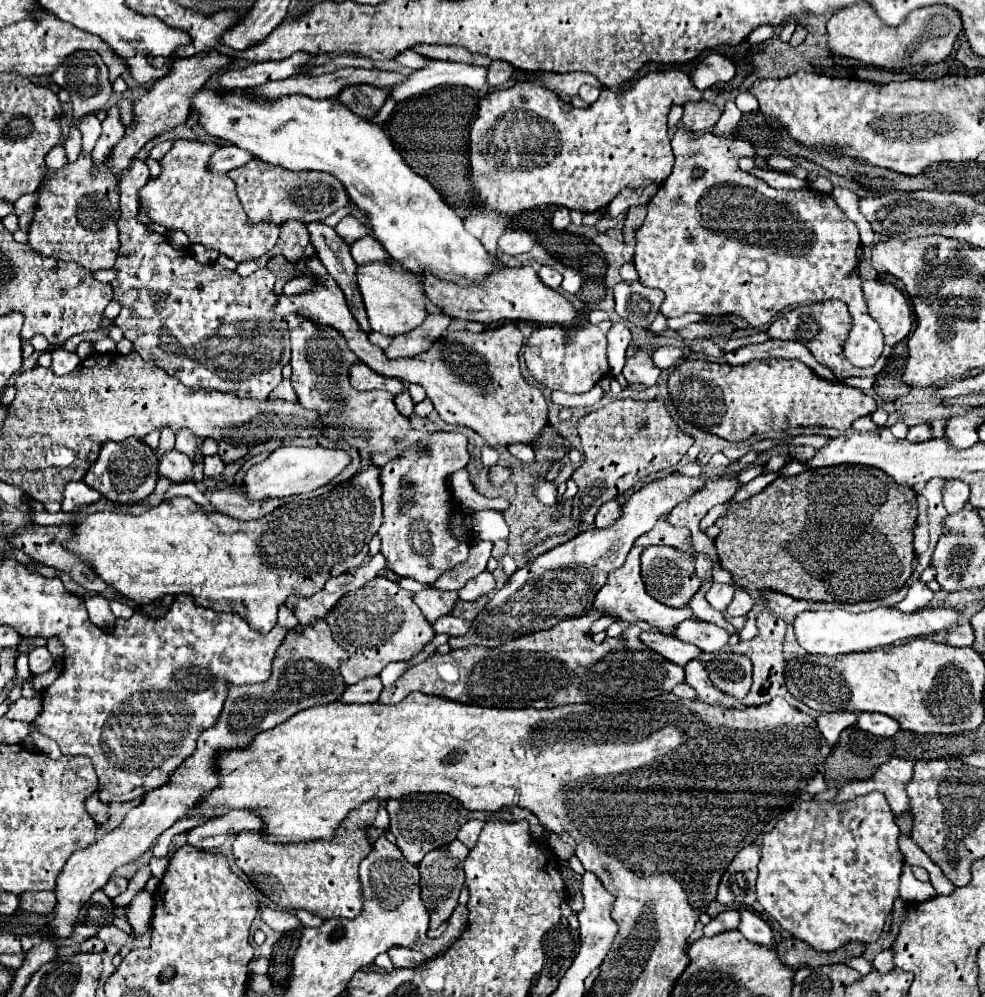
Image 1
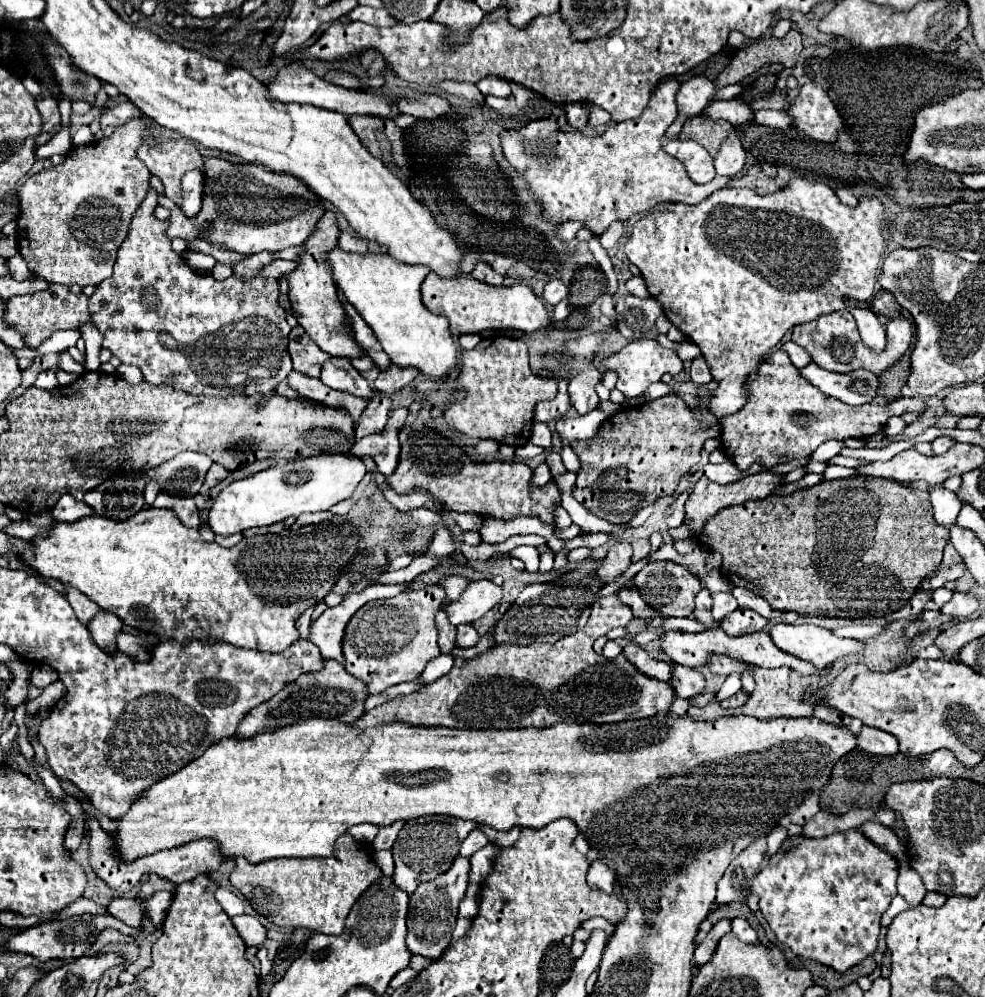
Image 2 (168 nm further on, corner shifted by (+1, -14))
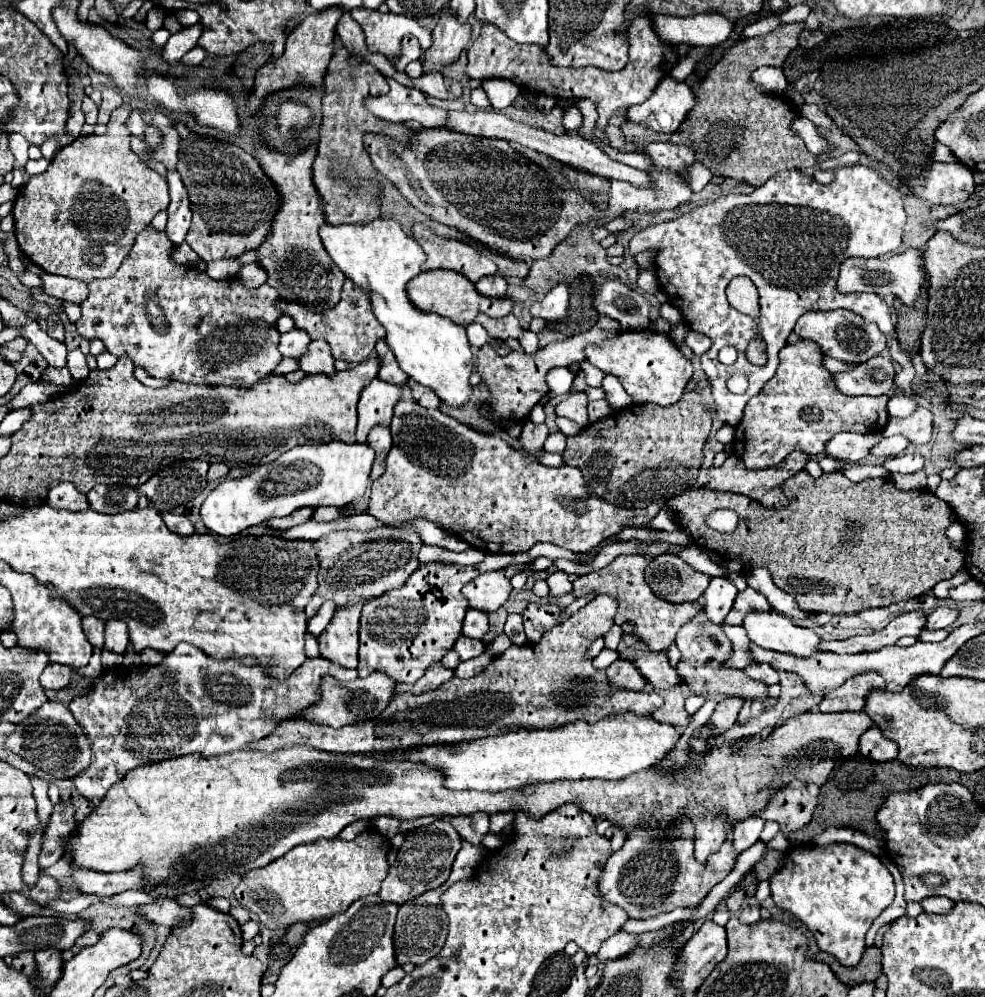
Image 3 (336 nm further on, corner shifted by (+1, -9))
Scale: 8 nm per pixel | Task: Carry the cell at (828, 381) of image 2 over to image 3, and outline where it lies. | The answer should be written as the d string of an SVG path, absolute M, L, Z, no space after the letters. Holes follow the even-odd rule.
M873 356L871 360L853 366L851 370L835 374L835 386L845 396L891 396L895 386L895 368L893 362L881 356Z

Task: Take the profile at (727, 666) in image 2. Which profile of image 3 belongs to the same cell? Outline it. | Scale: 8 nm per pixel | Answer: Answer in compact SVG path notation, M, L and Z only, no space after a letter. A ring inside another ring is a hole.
M755 662L755 664L745 666L743 672L745 672L749 678L761 680L761 682L765 682L765 684L777 684L777 682L779 682L777 672L775 672L773 668L769 668L767 664L759 664L759 662Z

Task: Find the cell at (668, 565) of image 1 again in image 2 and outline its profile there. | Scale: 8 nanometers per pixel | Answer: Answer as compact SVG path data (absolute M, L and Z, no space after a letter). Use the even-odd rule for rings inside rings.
M651 561L647 563L635 577L635 587L639 589L639 595L643 601L659 611L663 617L691 617L693 615L693 601L697 591L701 591L701 581L683 565L677 565L673 561Z

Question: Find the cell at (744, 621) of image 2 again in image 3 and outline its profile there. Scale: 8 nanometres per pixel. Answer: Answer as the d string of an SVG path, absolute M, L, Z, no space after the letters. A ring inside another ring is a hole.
M745 588L743 592L737 594L735 604L733 604L731 612L725 618L725 624L743 626L743 620L745 620L747 614L751 614L751 612L767 612L767 610L769 610L769 604L767 604L765 596L755 592L753 588Z

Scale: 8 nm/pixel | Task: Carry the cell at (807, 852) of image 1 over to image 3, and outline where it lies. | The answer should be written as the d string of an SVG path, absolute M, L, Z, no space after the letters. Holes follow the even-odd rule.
M843 842L829 846L815 846L815 844L791 846L789 852L785 854L783 866L769 878L769 884L775 906L801 920L815 936L819 950L835 956L843 966L855 966L861 960L865 952L867 930L871 928L873 920L895 898L895 882L891 872L883 866L883 862L875 854L855 844L843 844Z

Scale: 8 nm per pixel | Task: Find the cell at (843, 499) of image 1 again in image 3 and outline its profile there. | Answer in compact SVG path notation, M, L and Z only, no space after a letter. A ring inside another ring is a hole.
M797 472L795 476L791 476L787 482L783 482L781 486L781 492L787 496L789 504L783 506L783 508L765 508L761 506L757 500L751 500L747 496L741 496L741 494L729 494L729 492L713 492L713 490L703 490L703 488L691 488L679 496L675 496L671 502L671 508L675 510L677 518L679 518L679 526L683 530L687 530L691 534L691 540L693 544L709 550L709 552L715 552L717 556L721 556L723 560L733 560L733 558L741 558L741 564L745 570L753 570L753 568L767 568L771 572L771 578L773 582L787 594L791 594L799 608L805 610L805 612L827 612L827 614L851 614L851 612L861 612L861 610L869 610L869 608L881 608L881 606L891 606L891 604L897 604L901 600L909 600L913 596L921 596L925 594L927 590L931 590L937 582L941 580L949 580L953 578L953 574L957 574L963 566L965 566L965 556L959 552L959 550L953 550L951 548L951 542L949 538L945 536L945 530L949 528L949 524L953 522L953 512L949 510L949 506L939 500L935 494L931 494L929 490L909 490L909 492L903 492L903 490L897 490L893 486L893 482L889 478L867 478L863 482L851 482L847 480L843 474L839 472L833 472L833 474L823 474L821 478L811 478L807 472ZM715 510L733 510L737 512L739 516L739 524L733 532L729 534L721 534L721 532L715 532L713 528L707 526L705 518L715 512Z

